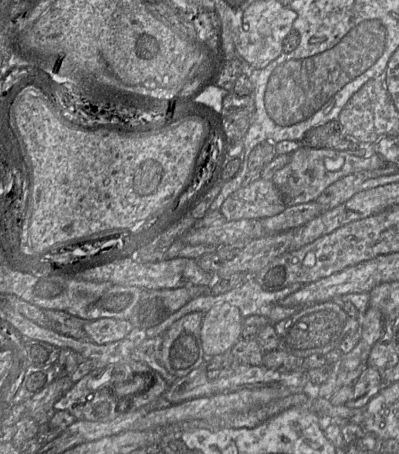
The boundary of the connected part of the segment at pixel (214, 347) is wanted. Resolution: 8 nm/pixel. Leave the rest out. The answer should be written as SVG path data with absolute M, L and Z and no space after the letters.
M229 303L217 304L204 313L200 338L206 359L229 353L240 339L243 320L239 309Z

